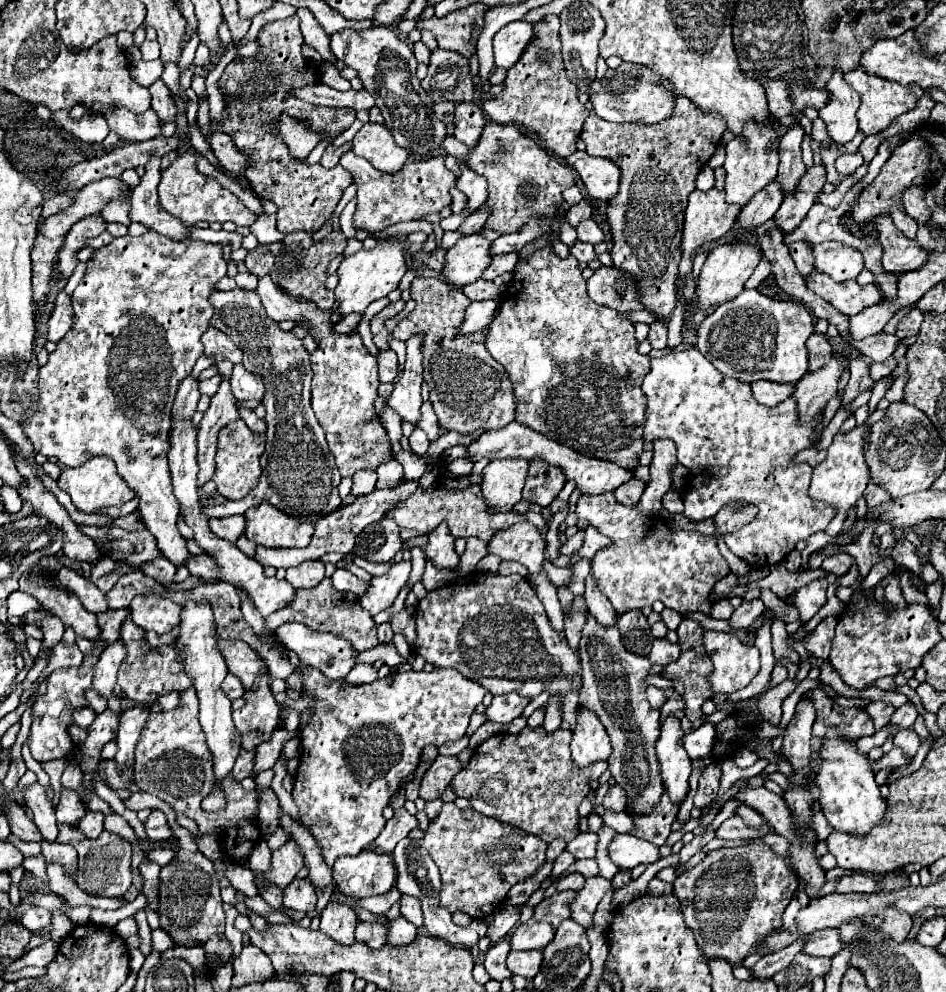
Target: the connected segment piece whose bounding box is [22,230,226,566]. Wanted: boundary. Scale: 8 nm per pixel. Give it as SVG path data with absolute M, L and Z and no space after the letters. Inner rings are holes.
M154 230L138 238L126 234L94 250L94 256L86 262L86 274L72 294L74 324L64 340L56 344L48 364L40 368L40 408L32 420L22 422L34 450L46 458L58 458L64 466L74 468L94 456L112 458L118 474L140 498L138 510L146 528L156 538L162 554L176 566L186 562L188 550L176 528L180 504L172 492L168 466L170 408L178 384L192 372L192 366L202 356L200 336L210 328L214 314L208 298L222 276L226 276L222 244L172 240Z

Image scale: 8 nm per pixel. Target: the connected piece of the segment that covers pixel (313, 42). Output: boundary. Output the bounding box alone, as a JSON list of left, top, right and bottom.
[296,8,334,62]

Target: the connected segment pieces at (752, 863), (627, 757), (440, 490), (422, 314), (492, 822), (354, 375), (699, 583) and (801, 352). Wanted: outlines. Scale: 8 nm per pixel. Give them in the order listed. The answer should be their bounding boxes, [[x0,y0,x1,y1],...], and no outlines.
[[674,840,798,968],[580,616,664,816],[388,484,524,540],[392,276,516,434],[420,802,546,918],[256,274,390,476],[576,492,730,616],[696,290,814,384]]

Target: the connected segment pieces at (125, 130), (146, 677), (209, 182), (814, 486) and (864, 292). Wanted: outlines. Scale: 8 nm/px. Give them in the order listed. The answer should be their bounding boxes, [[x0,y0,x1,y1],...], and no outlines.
[[106,108,160,142],[118,618,192,706],[160,148,258,226],[810,410,882,536],[806,270,882,316]]

